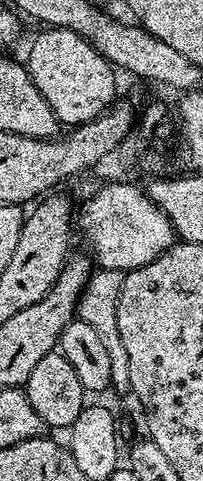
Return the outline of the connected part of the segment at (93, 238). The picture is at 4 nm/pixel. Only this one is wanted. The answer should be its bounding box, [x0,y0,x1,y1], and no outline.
[77,180,177,270]

